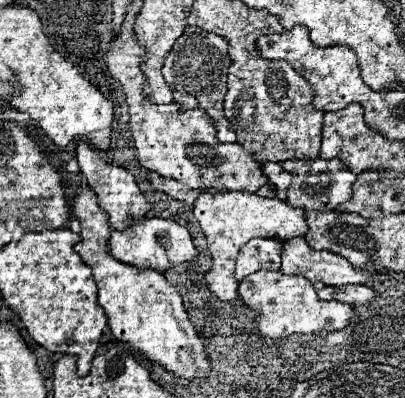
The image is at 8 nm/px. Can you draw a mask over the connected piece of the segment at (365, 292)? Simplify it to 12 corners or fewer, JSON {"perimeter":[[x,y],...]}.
{"perimeter":[[360,284],[336,288],[336,300],[368,304],[376,290]]}

